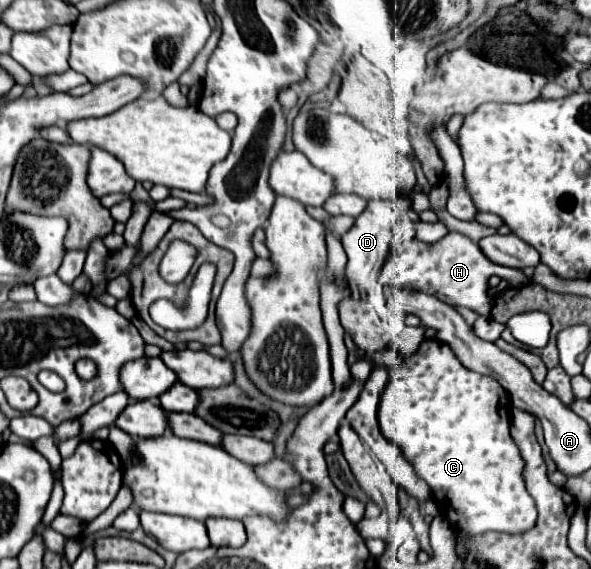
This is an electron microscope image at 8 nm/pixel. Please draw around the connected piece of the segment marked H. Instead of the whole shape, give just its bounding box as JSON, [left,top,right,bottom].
[378,233,529,317]

